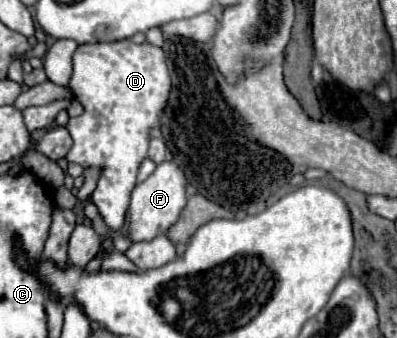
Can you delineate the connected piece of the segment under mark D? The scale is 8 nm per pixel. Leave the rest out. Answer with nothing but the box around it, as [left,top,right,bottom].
[67,40,171,274]

